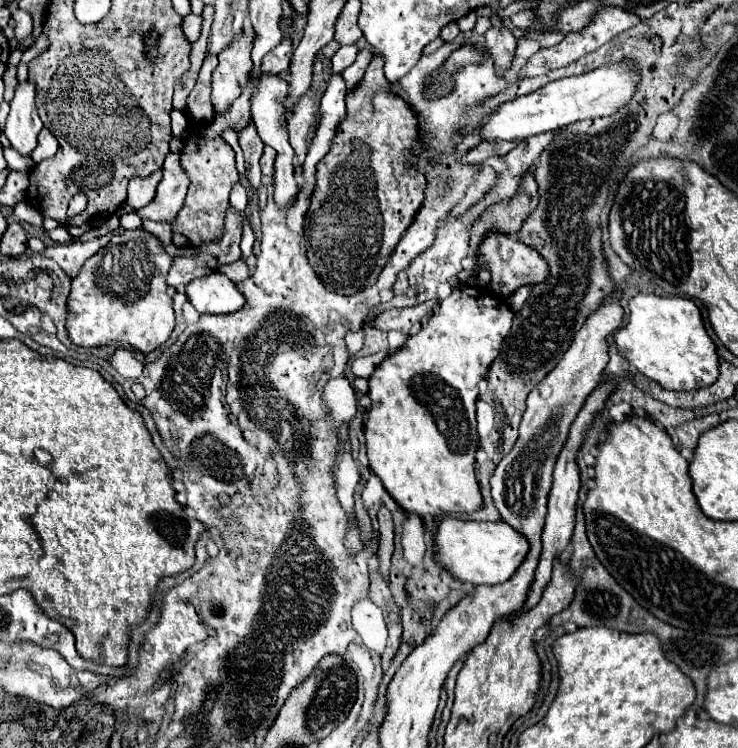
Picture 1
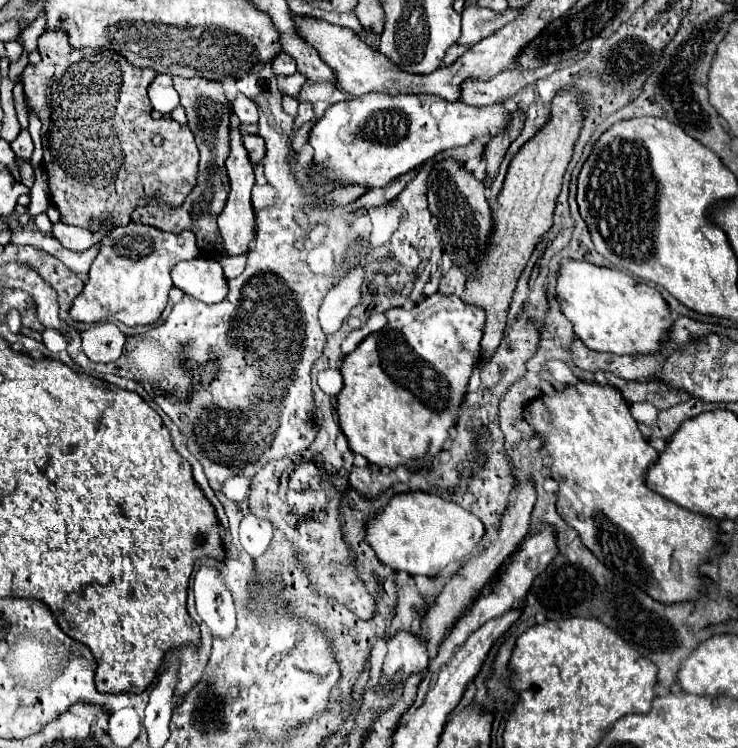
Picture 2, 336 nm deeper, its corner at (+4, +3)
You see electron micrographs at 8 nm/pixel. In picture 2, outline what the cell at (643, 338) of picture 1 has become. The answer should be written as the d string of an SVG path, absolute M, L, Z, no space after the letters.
M562 260L556 282L560 312L572 322L574 334L590 348L612 354L650 354L660 348L662 334L672 316L662 294L636 282L622 270L612 270L580 260Z

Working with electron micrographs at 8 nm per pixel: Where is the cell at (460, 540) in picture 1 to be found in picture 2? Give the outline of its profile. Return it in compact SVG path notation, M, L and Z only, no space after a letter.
M402 492L402 494L394 494L390 498L390 502L382 508L382 512L376 512L374 516L368 516L366 524L364 524L364 532L366 532L366 542L374 548L376 558L390 566L392 570L404 570L410 576L438 576L448 564L460 562L466 554L470 554L478 542L484 536L484 526L482 522L468 510L464 510L462 506L444 500L436 494L428 494L428 492Z

